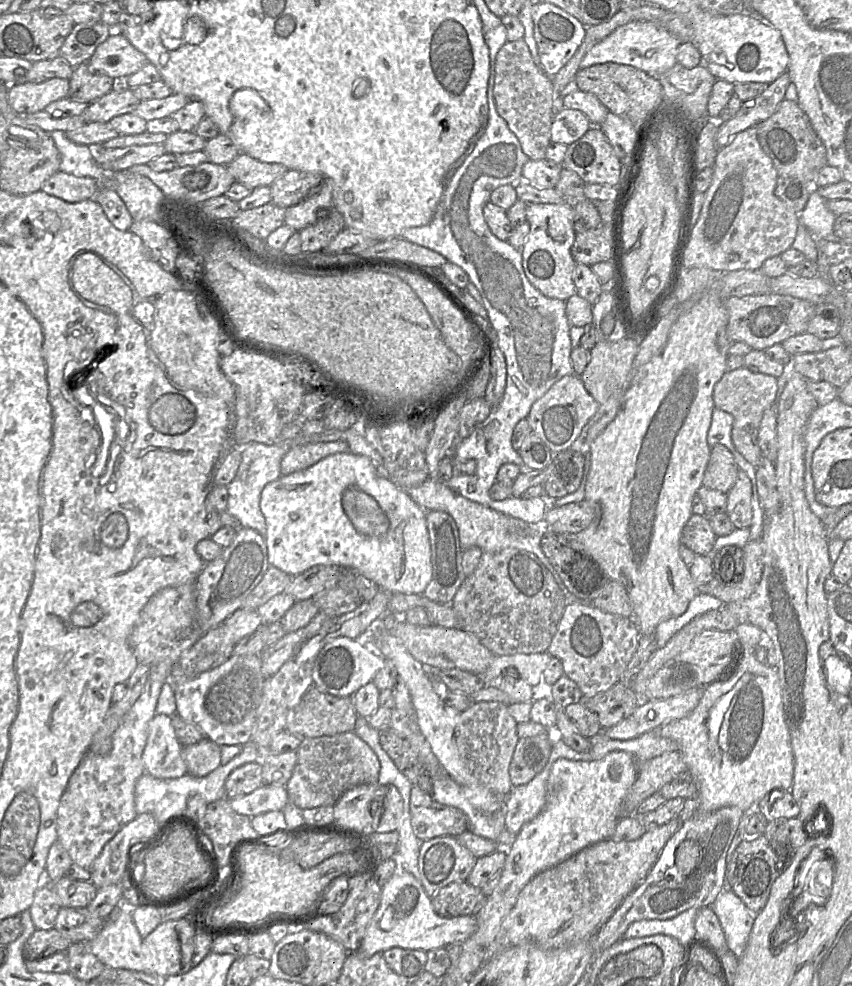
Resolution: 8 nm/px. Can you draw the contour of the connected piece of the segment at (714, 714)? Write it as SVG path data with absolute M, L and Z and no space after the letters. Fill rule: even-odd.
M747 622L739 624L734 631L737 634L740 649L741 658L739 663L736 664L736 666L733 666L732 671L730 671L726 677L720 678L703 688L703 694L697 707L687 717L668 722L655 730L658 731L660 736L674 740L678 744L679 752L687 766L687 771L693 777L698 788L698 795L695 799L685 799L684 809L678 816L682 823L693 817L695 814L698 814L698 812L712 812L723 807L735 806L743 812L749 813L755 810L757 802L770 791L774 789L790 791L793 784L794 755L791 746L790 732L786 721L778 672L775 668L759 662L756 658L757 647L760 646L763 640L766 640L764 632L759 627Z

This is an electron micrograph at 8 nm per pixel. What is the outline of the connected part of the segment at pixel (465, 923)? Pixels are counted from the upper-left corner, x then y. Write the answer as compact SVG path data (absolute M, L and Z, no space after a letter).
M396 862L393 875L382 887L378 909L367 925L358 950L353 953L371 957L377 952L383 953L393 947L427 952L444 948L450 943L465 942L475 933L477 926L477 919L474 915L452 918L438 915L433 909L431 897L426 893L420 880Z

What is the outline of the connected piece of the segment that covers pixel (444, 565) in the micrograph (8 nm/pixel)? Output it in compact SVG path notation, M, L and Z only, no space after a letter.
M427 511L426 523L431 548L432 579L423 596L427 599L449 605L466 576L462 569L462 553L459 532L454 519L442 511Z

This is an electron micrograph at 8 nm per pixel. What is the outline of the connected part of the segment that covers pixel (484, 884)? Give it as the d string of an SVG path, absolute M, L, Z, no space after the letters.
M498 849L492 854L478 858L467 882L478 888L487 897L499 883L506 856L505 850Z

